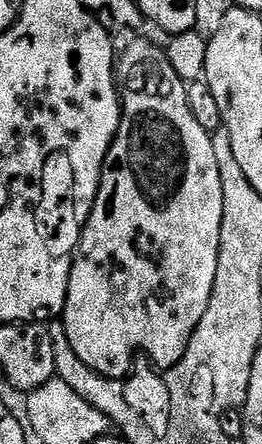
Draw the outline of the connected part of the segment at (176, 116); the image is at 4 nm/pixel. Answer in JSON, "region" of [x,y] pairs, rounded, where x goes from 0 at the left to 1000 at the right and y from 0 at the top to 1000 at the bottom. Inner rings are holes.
{"region":[[[504,90],[485,113],[466,113],[462,126],[447,137],[447,173],[462,185],[462,234],[469,239],[469,257],[454,270],[447,286],[447,304],[431,313],[431,322],[408,342],[408,356],[393,369],[393,392],[378,405],[378,428],[363,441],[363,455],[347,468],[347,482],[332,495],[332,505],[317,509],[317,525],[302,532],[302,559],[286,563],[286,583],[271,592],[271,617],[263,619],[263,646],[256,649],[256,671],[248,673],[248,691],[240,694],[240,712],[233,716],[244,741],[256,748],[252,768],[263,782],[290,793],[294,809],[305,811],[309,822],[328,822],[351,831],[359,840],[382,840],[389,849],[408,849],[420,858],[466,858],[489,847],[492,833],[454,815],[454,804],[469,804],[481,795],[515,795],[534,786],[546,795],[565,795],[584,811],[595,813],[595,824],[649,827],[672,822],[679,813],[706,800],[706,791],[721,782],[721,764],[737,755],[737,745],[752,745],[752,727],[767,727],[767,709],[782,709],[782,691],[798,691],[798,673],[813,664],[813,628],[828,628],[828,574],[844,556],[844,493],[859,475],[859,439],[844,421],[844,385],[828,367],[828,349],[821,347],[824,320],[813,315],[809,302],[782,295],[782,286],[767,286],[767,277],[752,277],[752,268],[737,268],[737,250],[714,230],[714,191],[676,169],[676,160],[660,160],[660,151],[645,142],[634,117],[618,108],[603,110],[576,92],[515,92]]]}

